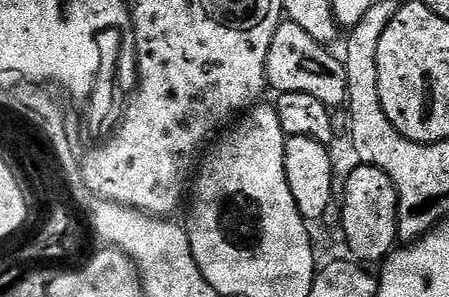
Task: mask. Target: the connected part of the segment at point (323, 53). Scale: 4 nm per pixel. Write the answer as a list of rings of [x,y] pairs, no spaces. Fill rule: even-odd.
[[[285,20],[274,32],[266,58],[268,87],[276,93],[309,94],[328,108],[342,107],[347,100],[347,70],[342,59],[335,59],[326,46],[316,42],[296,23]]]

